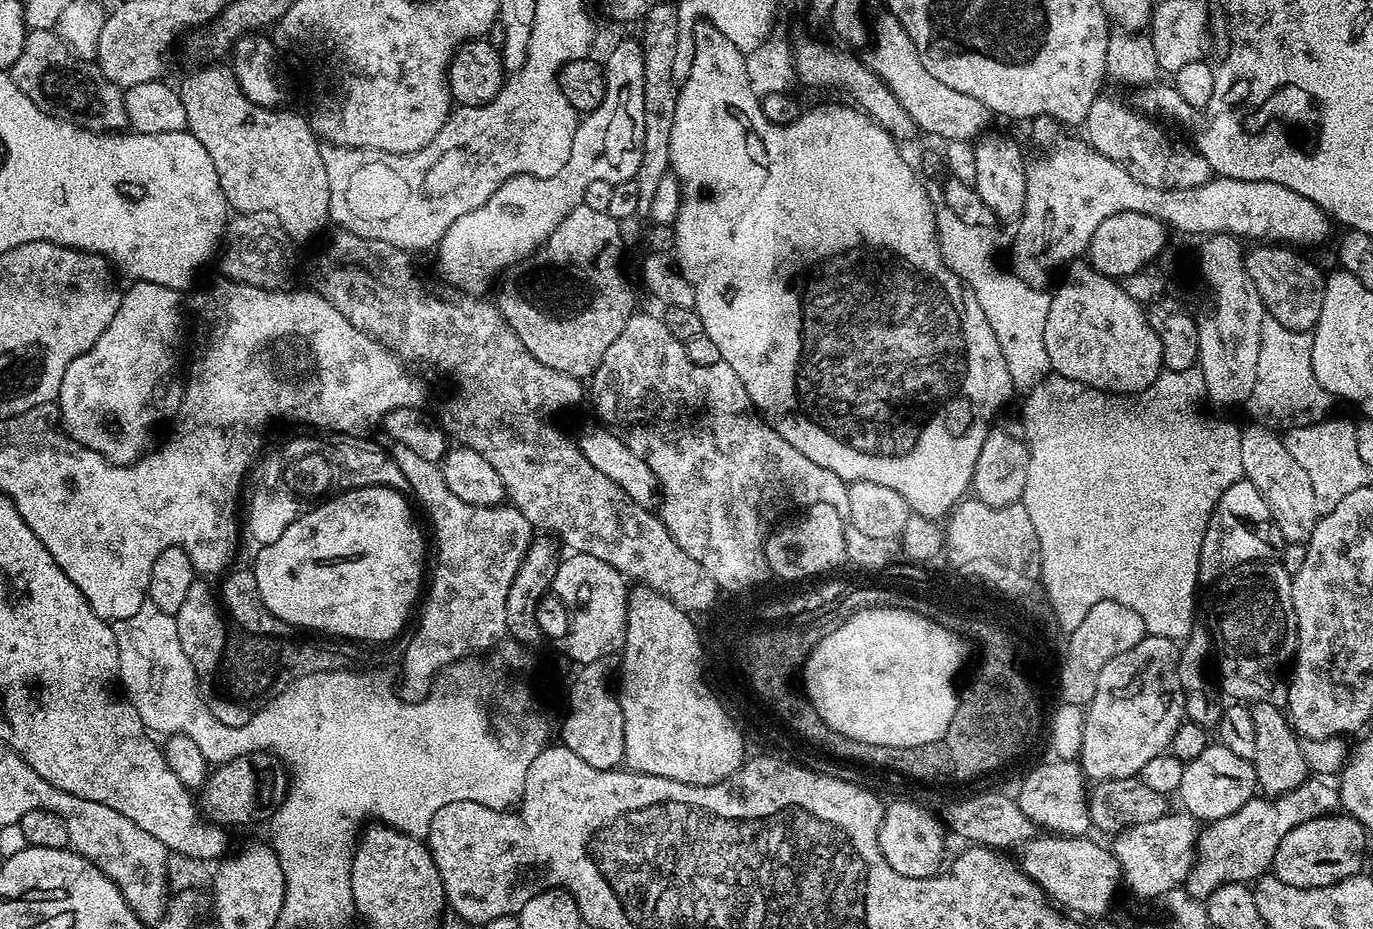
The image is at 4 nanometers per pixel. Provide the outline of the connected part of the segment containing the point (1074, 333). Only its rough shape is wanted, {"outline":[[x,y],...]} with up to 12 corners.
{"outline":[[1087,262],[1051,293],[1052,372],[1146,391],[1162,342],[1145,305]]}

